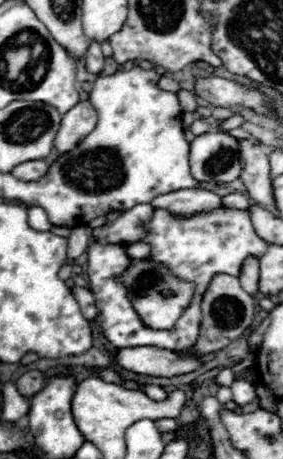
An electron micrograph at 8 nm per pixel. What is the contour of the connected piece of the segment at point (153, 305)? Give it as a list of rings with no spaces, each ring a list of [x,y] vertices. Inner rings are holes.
[[[133,242],[125,248],[129,256],[129,268],[121,274],[121,282],[125,284],[129,292],[129,300],[139,316],[139,320],[153,330],[169,330],[179,320],[181,312],[191,304],[193,298],[193,282],[177,280],[165,268],[165,264],[157,264],[155,260],[149,260],[149,244],[147,242]]]

